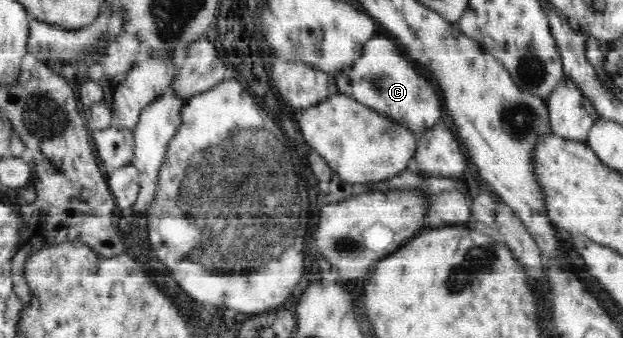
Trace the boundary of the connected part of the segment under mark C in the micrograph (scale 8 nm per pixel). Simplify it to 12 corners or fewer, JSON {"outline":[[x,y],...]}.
{"outline":[[372,37],[336,91],[419,135],[443,102],[393,39]]}

